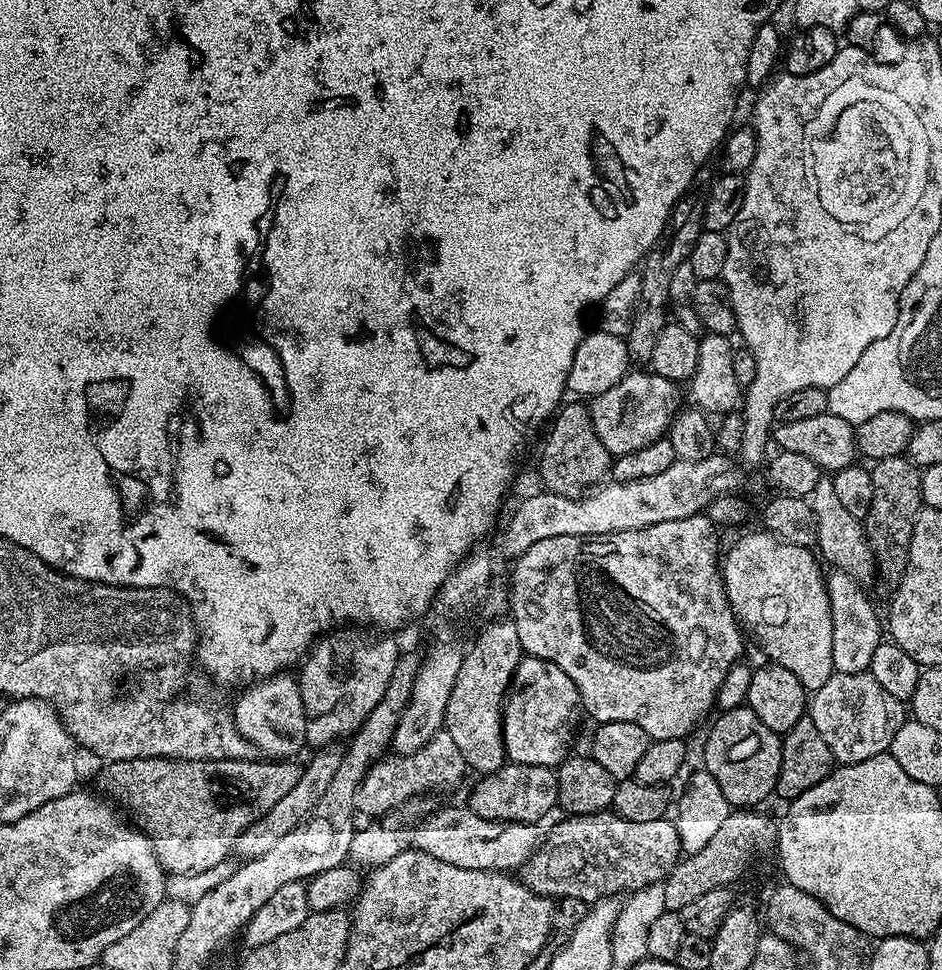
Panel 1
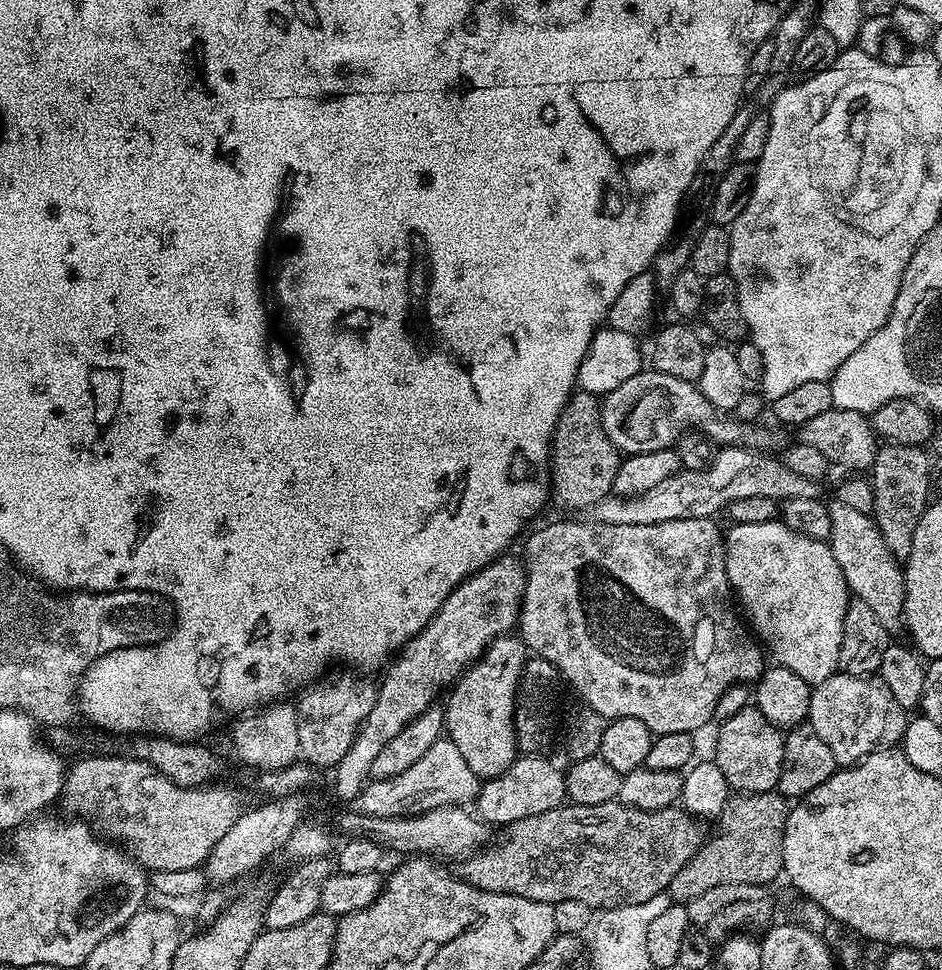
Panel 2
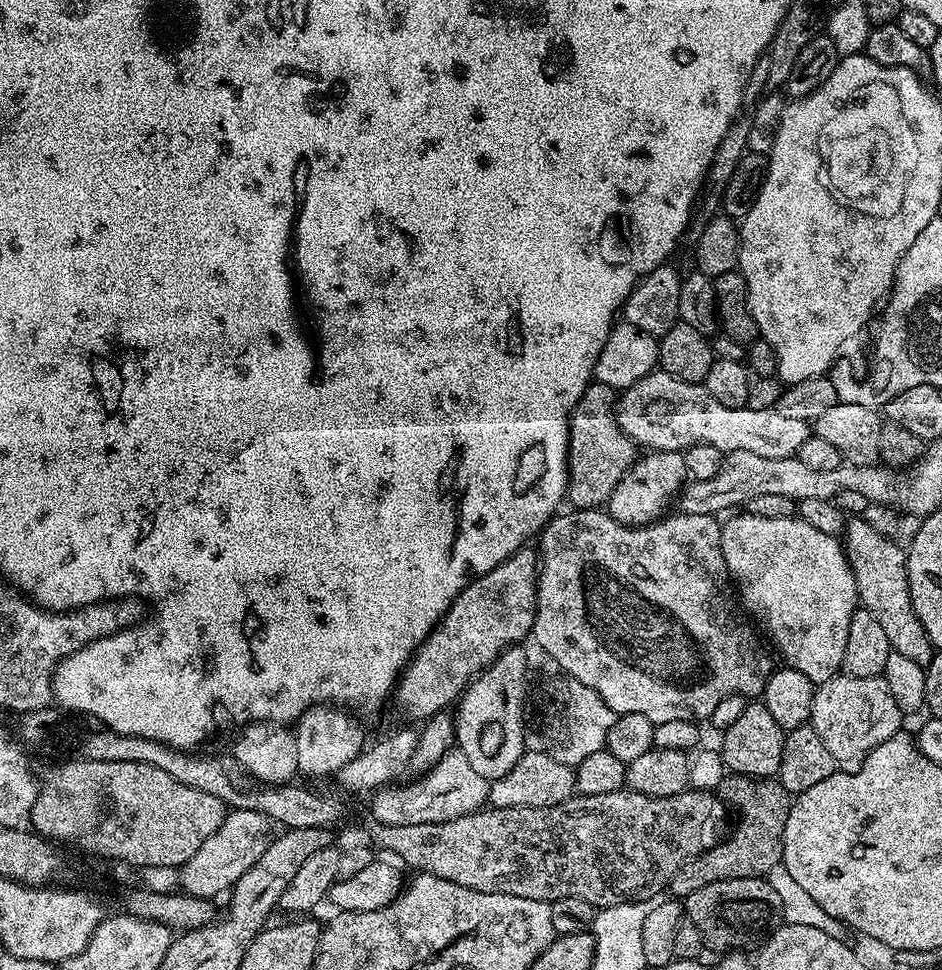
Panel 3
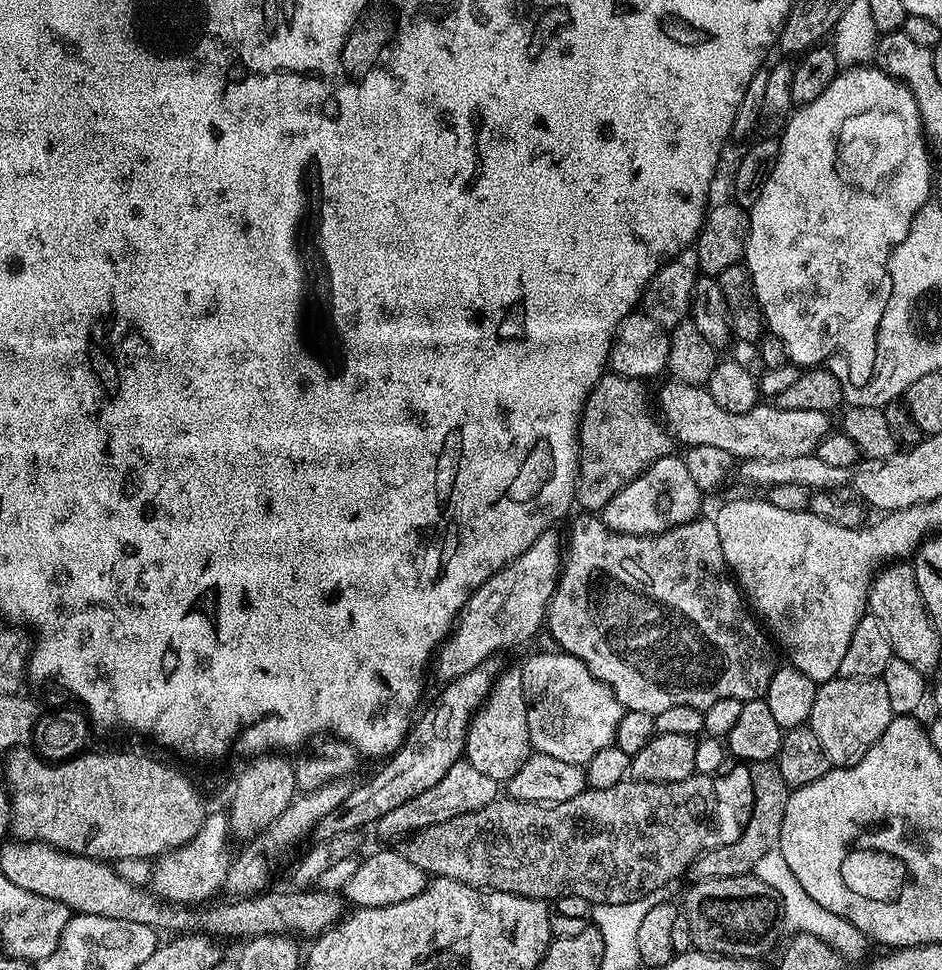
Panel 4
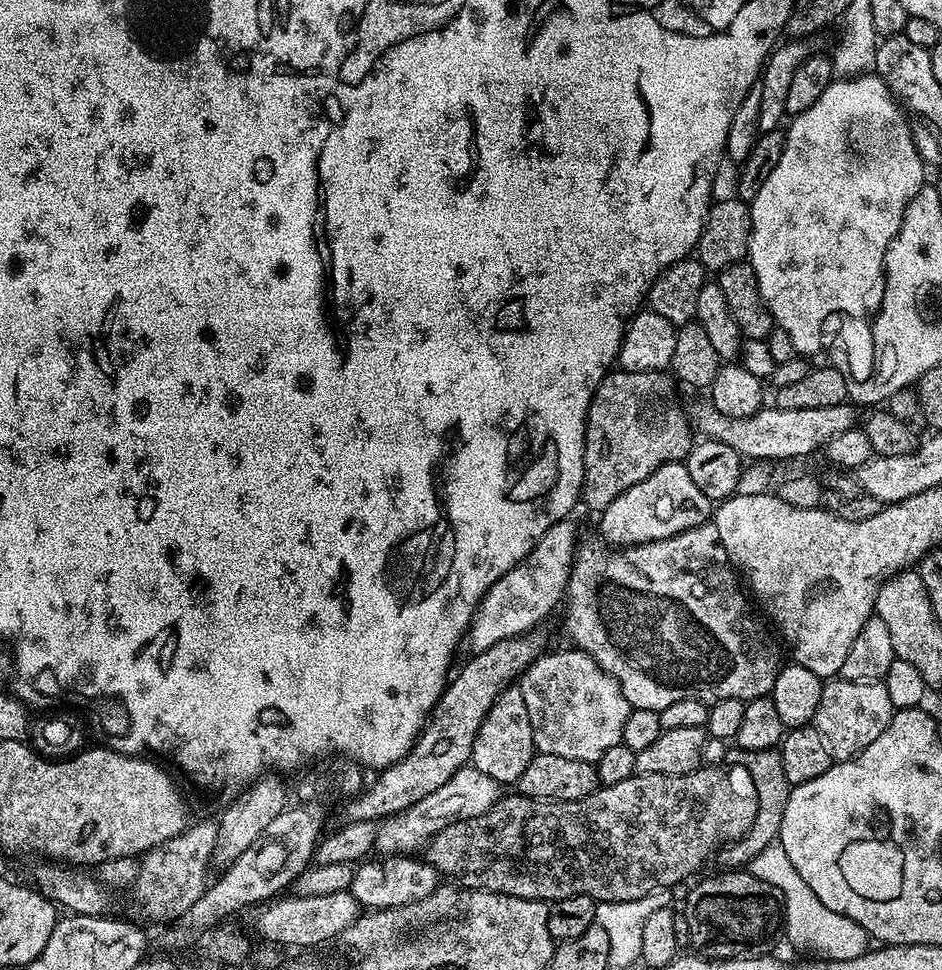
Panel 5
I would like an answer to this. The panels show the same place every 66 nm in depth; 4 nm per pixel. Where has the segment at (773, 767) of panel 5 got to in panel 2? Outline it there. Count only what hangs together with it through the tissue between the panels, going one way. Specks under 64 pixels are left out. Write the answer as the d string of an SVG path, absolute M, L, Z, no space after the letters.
M779 791L756 794L732 794L723 807L719 817L720 832L717 838L703 841L698 851L678 870L666 892L669 899L675 904L687 905L694 898L704 894L706 890L715 886L736 884L763 884L769 885L777 877L780 878L784 867L784 840L785 824L788 821L790 808L787 799Z

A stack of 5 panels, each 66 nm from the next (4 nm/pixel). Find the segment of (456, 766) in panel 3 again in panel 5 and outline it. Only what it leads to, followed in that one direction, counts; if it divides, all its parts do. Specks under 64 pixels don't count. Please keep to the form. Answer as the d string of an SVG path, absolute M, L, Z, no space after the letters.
M471 766L459 768L452 775L446 786L438 786L434 794L426 794L422 802L414 802L397 816L387 817L376 829L375 851L381 857L416 854L431 841L438 830L470 818L478 818L478 814L487 814L490 806L494 806L502 795L502 786L490 774L482 774L482 770Z

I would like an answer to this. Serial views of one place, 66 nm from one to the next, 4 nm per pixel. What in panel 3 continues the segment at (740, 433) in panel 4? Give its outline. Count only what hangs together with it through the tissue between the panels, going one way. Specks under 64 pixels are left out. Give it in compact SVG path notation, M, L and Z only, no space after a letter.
M663 370L647 372L638 382L623 389L619 393L614 411L618 426L637 446L657 452L683 452L684 449L695 444L713 444L725 454L738 450L750 450L750 454L759 454L762 458L790 458L799 453L802 442L806 442L806 438L810 435L810 424L807 420L786 418L778 414L775 408L750 410L746 406L742 408L722 406L718 398L708 393L704 384L682 382Z

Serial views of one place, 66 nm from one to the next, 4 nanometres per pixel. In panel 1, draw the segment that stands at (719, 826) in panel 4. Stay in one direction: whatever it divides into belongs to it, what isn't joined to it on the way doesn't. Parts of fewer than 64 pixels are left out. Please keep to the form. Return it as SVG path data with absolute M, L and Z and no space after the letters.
M614 810L585 816L568 816L518 869L518 879L534 894L549 898L582 898L589 906L598 900L619 897L619 892L635 894L641 888L661 882L682 859L679 831L671 819L630 822Z

